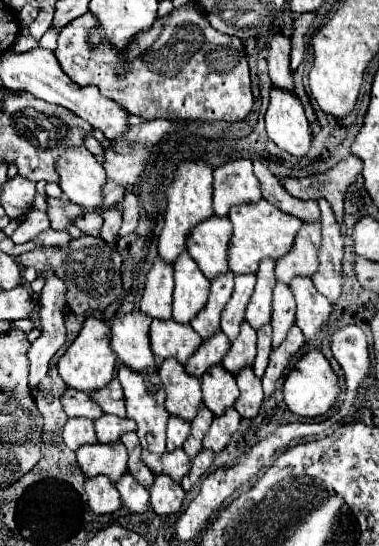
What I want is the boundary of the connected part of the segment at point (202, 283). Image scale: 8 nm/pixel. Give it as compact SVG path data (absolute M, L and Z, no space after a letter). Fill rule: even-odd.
M189 254L175 262L175 292L173 292L173 320L191 324L193 316L205 308L209 298L209 280L201 274Z

